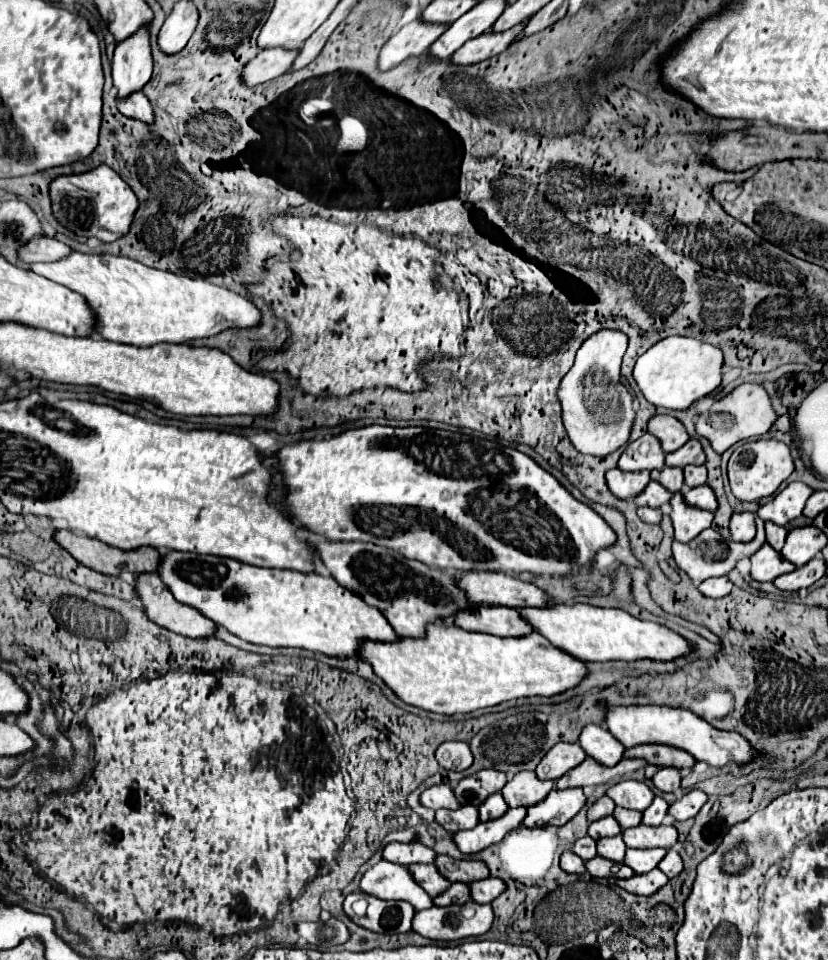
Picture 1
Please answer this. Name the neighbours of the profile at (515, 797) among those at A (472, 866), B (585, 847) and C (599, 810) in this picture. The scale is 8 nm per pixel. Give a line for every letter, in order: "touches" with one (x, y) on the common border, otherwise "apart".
A: apart
B: apart
C: apart

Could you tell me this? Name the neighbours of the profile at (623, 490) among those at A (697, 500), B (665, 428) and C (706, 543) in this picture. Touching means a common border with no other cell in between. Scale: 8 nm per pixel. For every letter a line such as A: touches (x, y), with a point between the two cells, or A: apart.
A: apart
B: apart
C: apart

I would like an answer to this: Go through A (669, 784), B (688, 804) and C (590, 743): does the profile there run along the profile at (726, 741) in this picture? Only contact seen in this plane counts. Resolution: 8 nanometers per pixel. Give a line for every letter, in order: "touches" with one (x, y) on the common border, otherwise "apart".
A: apart
B: apart
C: touches (614, 736)

